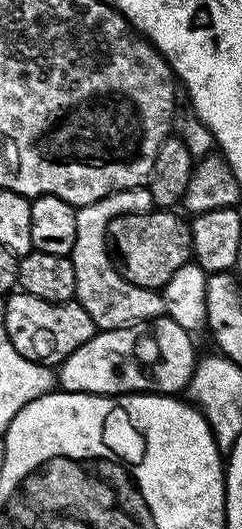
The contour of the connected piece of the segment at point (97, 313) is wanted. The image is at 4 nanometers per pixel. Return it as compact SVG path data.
M148 187L118 190L110 193L93 204L83 205L76 213L78 230L74 234L74 250L72 265L76 279L75 299L90 314L97 329L123 328L129 324L151 322L157 316L165 315L164 297L159 291L150 288L139 288L126 278L112 265L108 257L108 227L114 218L122 214L138 214L153 211L152 195Z

